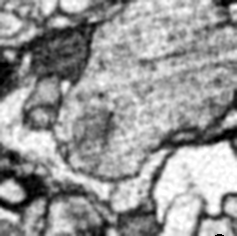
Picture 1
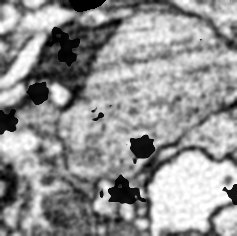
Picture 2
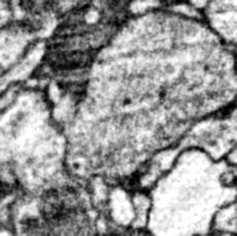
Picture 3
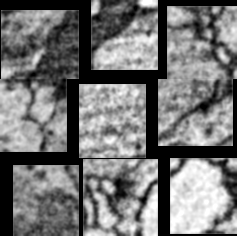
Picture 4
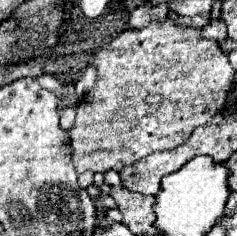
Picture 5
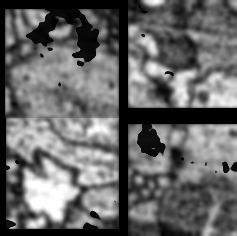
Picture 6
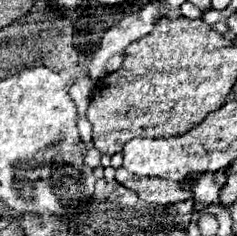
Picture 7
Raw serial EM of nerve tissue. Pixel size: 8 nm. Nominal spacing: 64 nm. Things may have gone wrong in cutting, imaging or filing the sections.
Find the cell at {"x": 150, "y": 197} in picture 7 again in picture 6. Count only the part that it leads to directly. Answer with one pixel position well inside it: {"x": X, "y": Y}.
{"x": 104, "y": 203}

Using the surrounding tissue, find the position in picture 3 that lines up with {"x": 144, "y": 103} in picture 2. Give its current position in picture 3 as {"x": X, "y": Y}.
{"x": 144, "y": 103}

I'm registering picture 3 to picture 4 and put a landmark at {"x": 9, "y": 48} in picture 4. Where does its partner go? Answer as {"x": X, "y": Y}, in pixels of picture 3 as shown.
{"x": 17, "y": 38}

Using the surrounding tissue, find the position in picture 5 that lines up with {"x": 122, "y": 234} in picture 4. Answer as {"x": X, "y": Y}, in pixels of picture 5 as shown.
{"x": 134, "y": 228}

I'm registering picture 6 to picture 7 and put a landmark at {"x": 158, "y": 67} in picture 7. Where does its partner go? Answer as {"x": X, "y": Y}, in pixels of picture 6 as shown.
{"x": 98, "y": 90}

